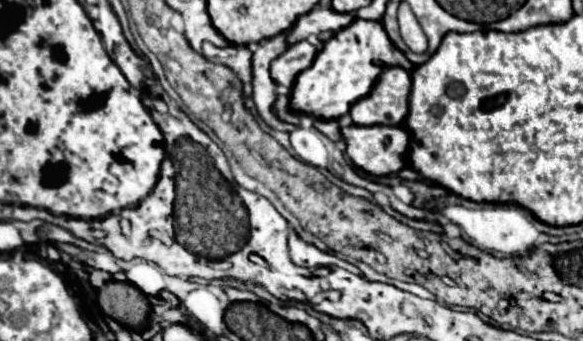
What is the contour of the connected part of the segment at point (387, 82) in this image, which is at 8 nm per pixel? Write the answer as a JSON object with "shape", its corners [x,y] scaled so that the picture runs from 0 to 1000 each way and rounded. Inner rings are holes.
{"shape":[[[688,196],[660,202],[643,261],[616,290],[599,337],[609,367],[691,367],[702,331],[705,220]]]}

